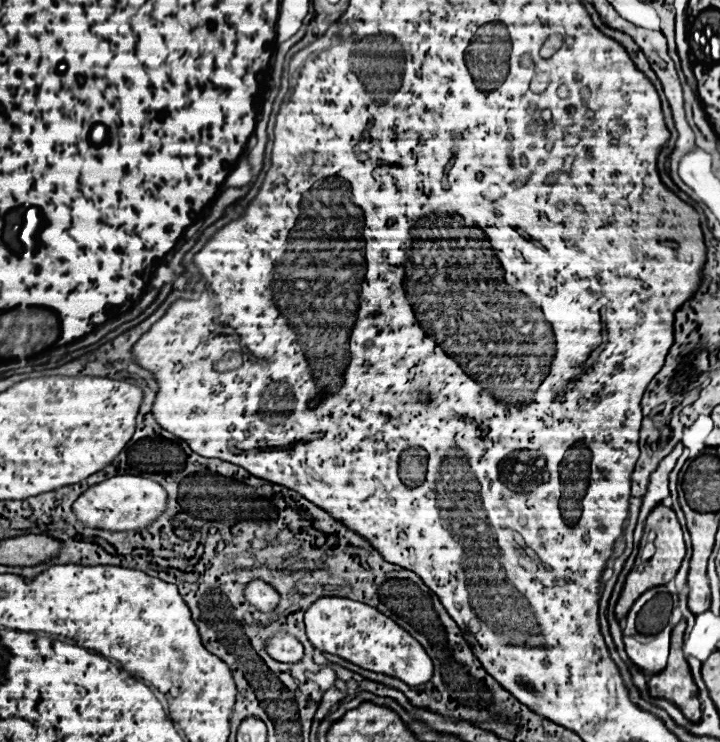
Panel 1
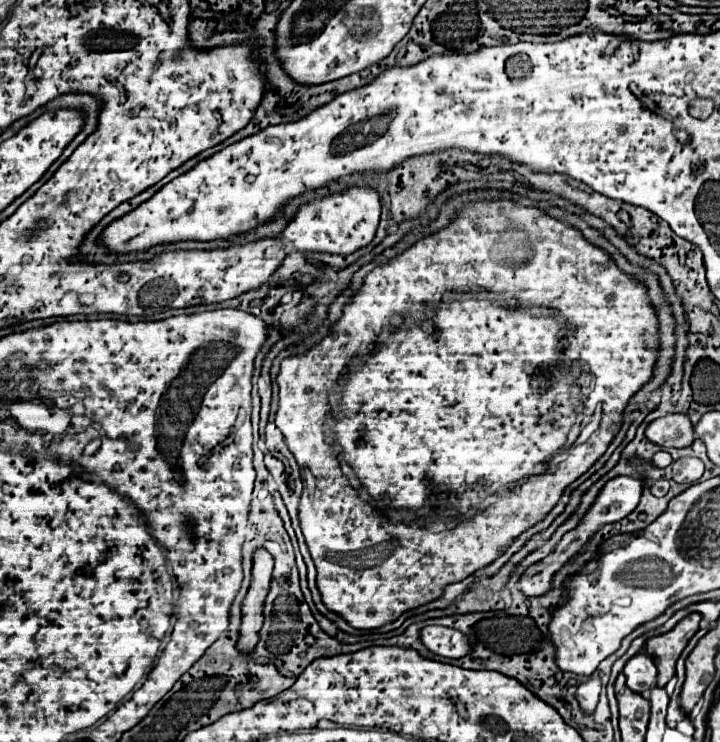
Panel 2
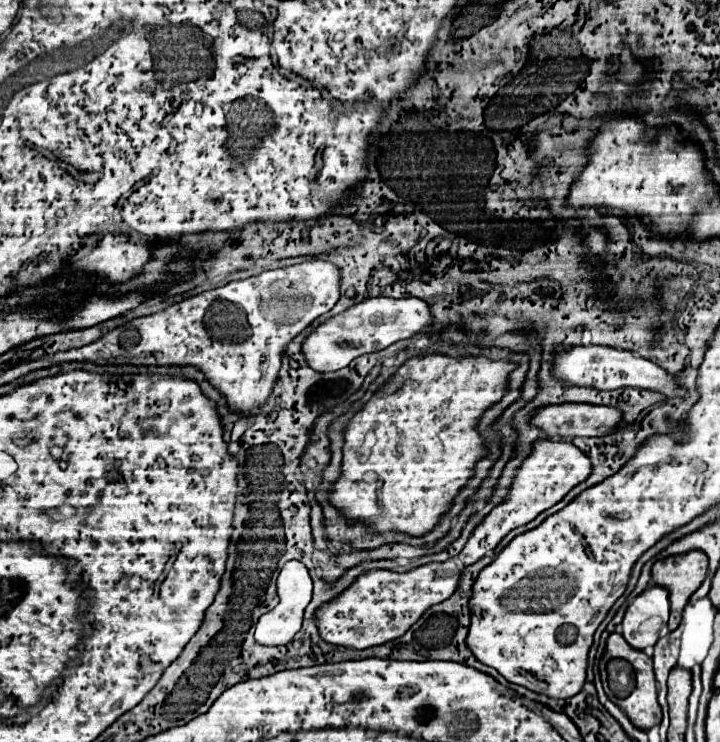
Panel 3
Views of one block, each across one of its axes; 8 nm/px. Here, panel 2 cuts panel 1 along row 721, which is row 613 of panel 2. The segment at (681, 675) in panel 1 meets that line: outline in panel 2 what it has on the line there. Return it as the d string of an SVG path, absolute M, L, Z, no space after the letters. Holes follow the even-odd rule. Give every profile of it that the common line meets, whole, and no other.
M692 612L686 618L682 618L670 632L648 638L646 652L652 656L658 668L658 686L666 686L666 682L674 676L676 660L682 654L688 640L698 632L700 620L700 614Z

